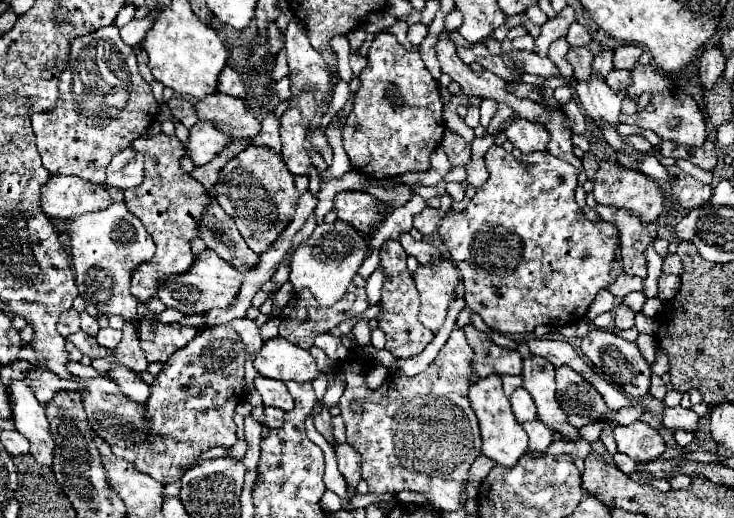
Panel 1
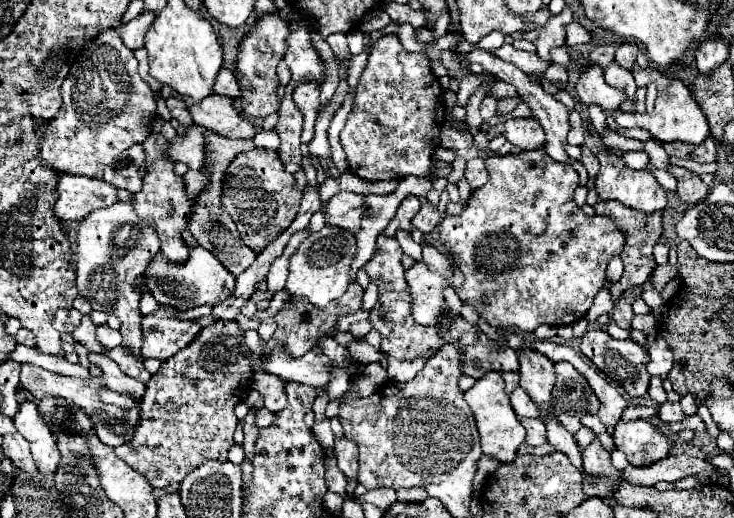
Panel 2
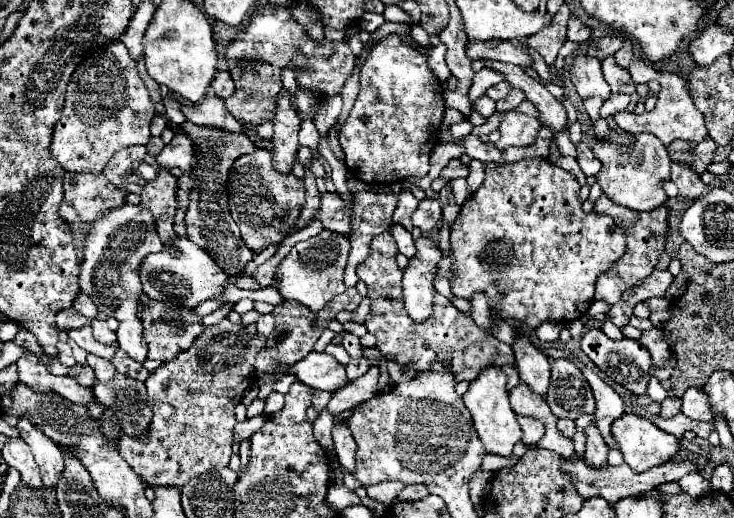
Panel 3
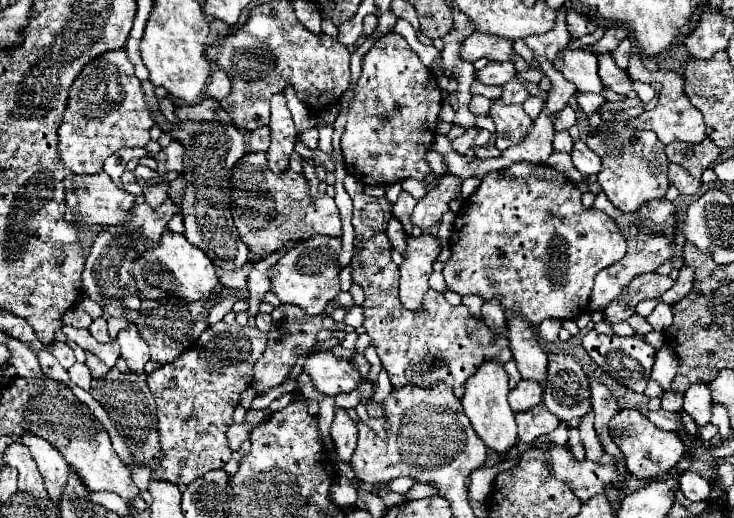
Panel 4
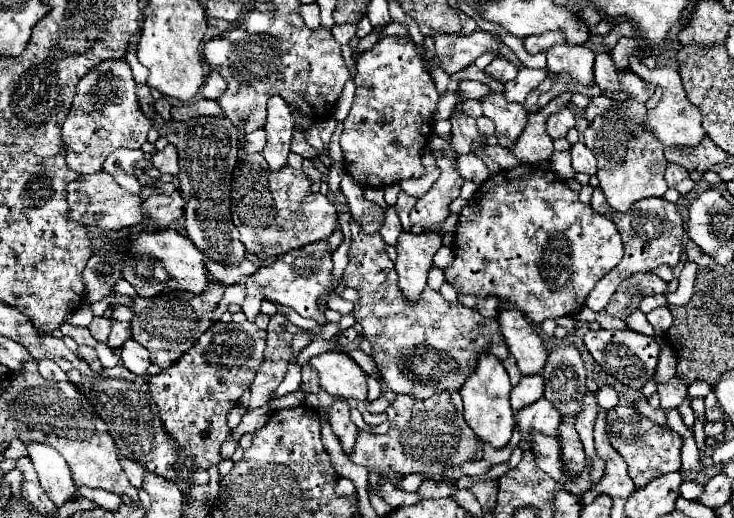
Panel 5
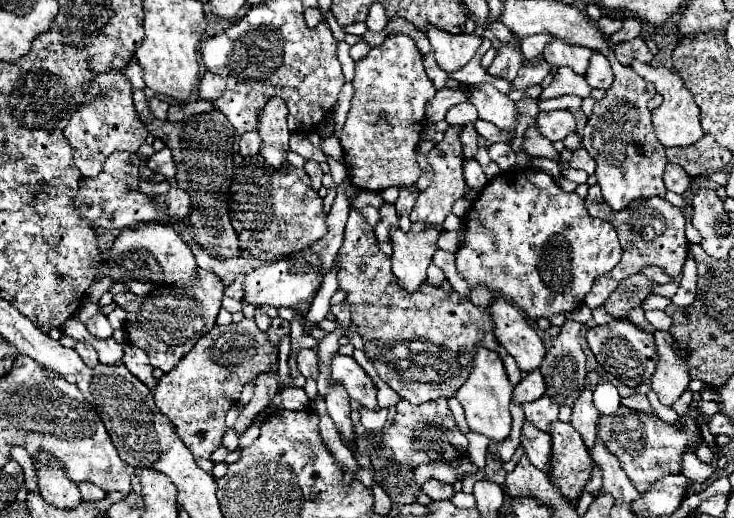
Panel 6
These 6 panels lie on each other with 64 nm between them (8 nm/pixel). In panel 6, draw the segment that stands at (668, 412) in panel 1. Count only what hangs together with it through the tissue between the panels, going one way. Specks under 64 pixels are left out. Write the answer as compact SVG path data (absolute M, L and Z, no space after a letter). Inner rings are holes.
M654 332L658 366L652 376L652 390L664 406L672 406L688 390L688 366L684 352L674 344L668 332Z

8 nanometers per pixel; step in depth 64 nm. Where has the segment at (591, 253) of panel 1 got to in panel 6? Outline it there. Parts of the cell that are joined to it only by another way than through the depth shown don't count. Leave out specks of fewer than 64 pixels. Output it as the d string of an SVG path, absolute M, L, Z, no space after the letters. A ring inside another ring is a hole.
M528 166L528 168L520 168L520 170L510 170L510 172L498 174L496 178L492 178L480 190L474 206L464 216L464 242L458 248L458 252L456 252L456 268L458 268L458 274L468 282L470 288L476 288L476 286L492 288L492 292L496 296L502 296L502 298L510 300L512 304L516 304L530 320L538 320L538 318L552 318L556 314L566 314L566 312L572 312L572 310L580 308L582 302L584 302L584 296L590 292L594 280L598 276L604 276L606 272L610 272L620 262L620 256L622 256L622 248L620 248L620 242L618 242L618 236L616 236L616 230L612 228L612 224L608 224L602 218L592 218L586 212L584 200L576 192L564 192L550 174Z

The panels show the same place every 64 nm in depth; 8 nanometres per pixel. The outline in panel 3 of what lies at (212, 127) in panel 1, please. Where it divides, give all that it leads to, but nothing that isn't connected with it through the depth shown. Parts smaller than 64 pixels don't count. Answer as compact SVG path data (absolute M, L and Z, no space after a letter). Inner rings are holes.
M182 132L176 134L172 138L172 142L168 146L164 146L164 150L156 156L156 162L164 168L182 168L184 172L192 172L192 140L188 140L188 136L184 136Z

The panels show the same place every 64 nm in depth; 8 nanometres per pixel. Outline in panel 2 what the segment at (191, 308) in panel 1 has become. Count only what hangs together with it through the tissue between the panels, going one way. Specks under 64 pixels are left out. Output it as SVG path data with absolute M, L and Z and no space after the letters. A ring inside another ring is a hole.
M190 246L190 256L186 264L170 264L160 254L154 256L146 270L146 288L162 306L170 306L176 310L190 310L196 306L218 306L226 302L232 292L236 278L212 256L212 252L204 250L202 246Z

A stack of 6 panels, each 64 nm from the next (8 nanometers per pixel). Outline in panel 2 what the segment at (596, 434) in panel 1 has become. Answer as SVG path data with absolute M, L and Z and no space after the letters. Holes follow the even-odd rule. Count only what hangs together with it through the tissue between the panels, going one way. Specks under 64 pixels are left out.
M582 426L576 434L574 434L574 438L576 438L576 442L578 442L578 446L580 446L580 450L584 450L594 438L596 438L596 434L590 430L590 428L586 428L586 426Z

